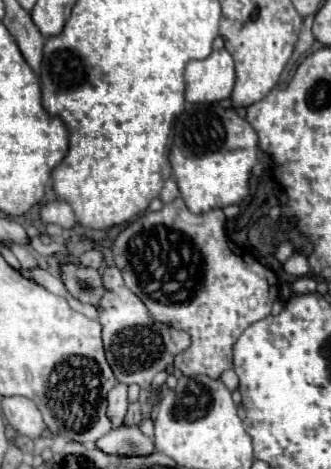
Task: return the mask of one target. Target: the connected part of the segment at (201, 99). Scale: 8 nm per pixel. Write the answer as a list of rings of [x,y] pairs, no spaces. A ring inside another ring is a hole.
[[[221,49],[203,61],[191,61],[185,69],[185,83],[185,99],[191,103],[217,103],[227,99],[235,85],[233,57],[227,49]]]

